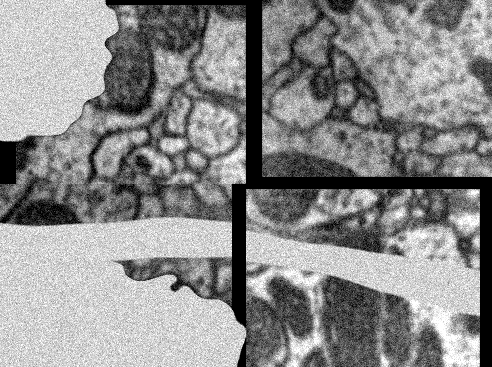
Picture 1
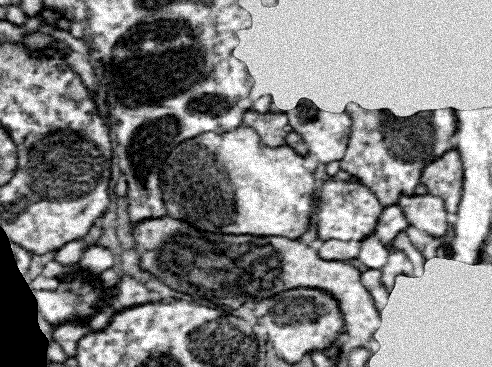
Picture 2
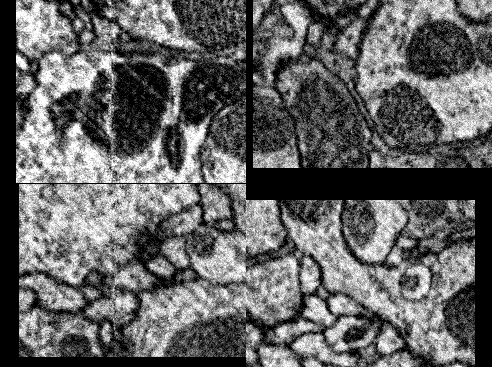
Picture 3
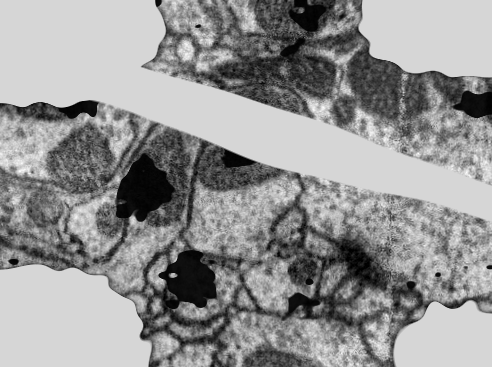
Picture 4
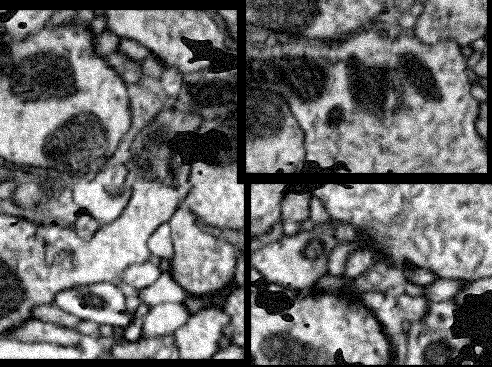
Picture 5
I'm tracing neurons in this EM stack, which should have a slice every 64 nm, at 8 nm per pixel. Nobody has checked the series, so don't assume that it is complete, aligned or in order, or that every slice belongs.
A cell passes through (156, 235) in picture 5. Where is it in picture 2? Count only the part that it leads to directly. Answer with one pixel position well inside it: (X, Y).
(333, 249)

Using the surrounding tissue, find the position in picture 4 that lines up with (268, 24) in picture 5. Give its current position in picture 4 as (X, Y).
(275, 31)

